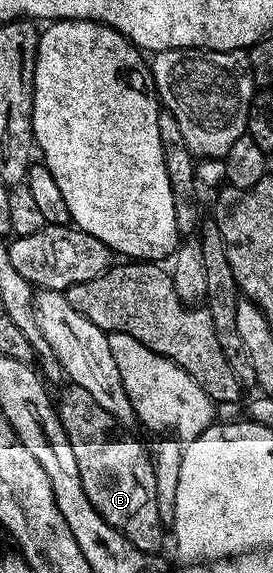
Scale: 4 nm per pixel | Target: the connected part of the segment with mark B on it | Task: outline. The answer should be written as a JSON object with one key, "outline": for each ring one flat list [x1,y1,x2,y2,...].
{"outline":[[73,384,66,388,57,397,57,408,65,435,69,435,73,456,77,458,81,487,85,487,85,495,89,495,89,503,93,503,97,515,101,515,109,527,121,531,137,551,158,554,165,526,159,517,155,467,148,446,146,449,133,434,127,433,131,431,113,419,89,391]]}

